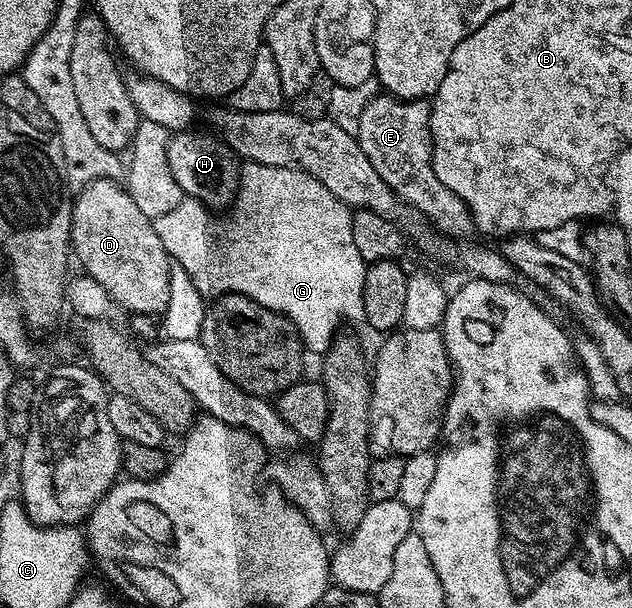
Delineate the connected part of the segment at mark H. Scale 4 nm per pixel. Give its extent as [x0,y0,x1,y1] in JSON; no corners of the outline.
[167,129,242,209]

